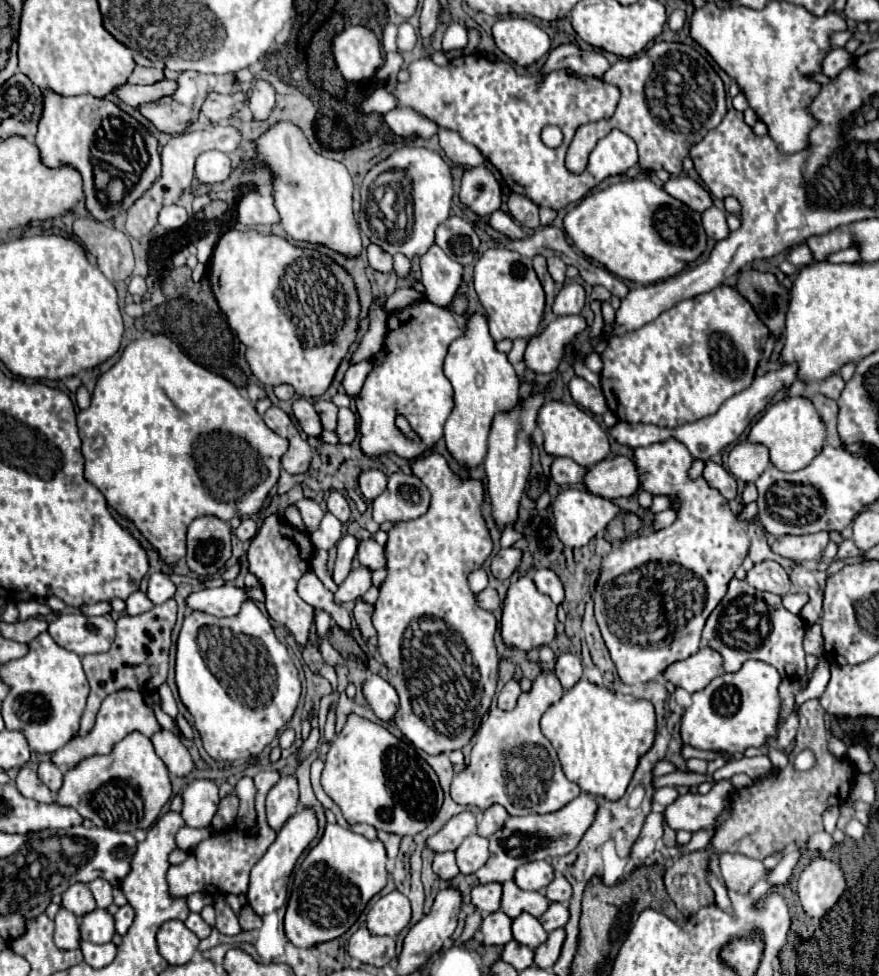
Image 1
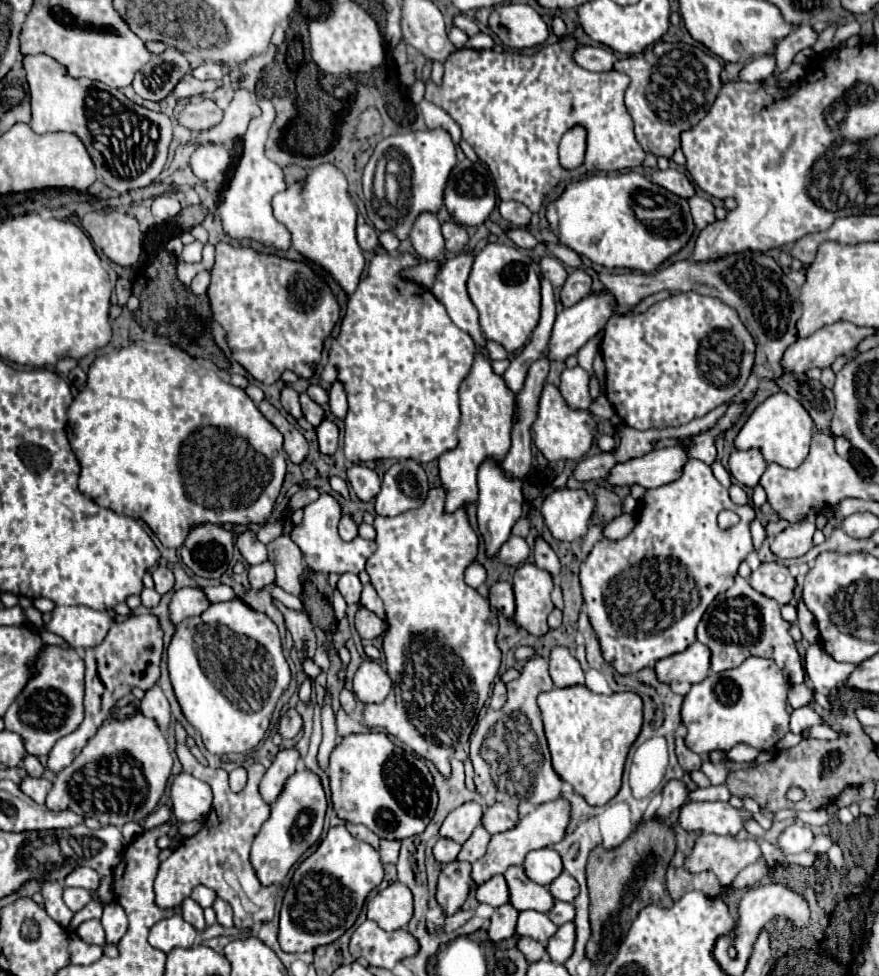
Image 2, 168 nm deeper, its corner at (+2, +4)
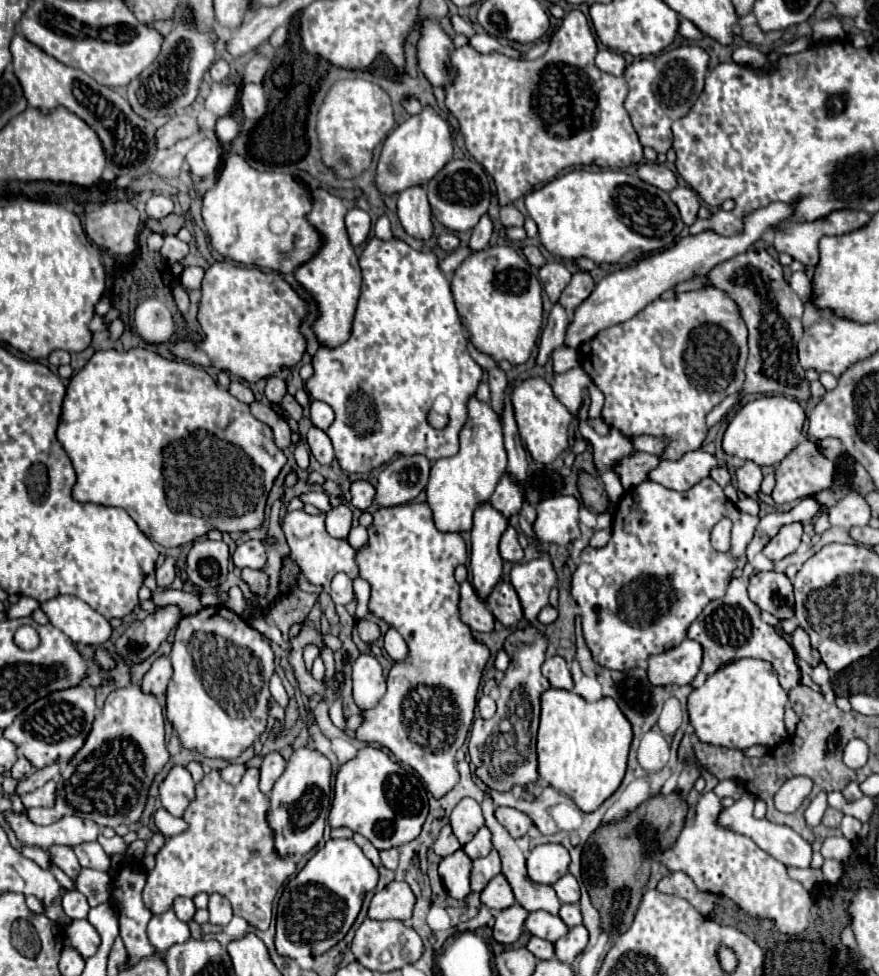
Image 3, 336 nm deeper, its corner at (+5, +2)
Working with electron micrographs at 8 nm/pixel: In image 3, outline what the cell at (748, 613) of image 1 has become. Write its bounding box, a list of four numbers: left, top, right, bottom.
[688,578,800,692]

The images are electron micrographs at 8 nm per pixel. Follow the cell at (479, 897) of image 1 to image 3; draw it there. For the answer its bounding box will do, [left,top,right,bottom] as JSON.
[480,874,516,910]

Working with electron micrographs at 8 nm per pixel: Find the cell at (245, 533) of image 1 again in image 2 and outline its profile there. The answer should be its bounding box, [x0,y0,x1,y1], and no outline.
[237,530,267,564]

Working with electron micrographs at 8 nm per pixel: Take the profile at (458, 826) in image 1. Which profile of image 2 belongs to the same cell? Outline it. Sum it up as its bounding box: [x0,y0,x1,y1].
[439,802,483,844]

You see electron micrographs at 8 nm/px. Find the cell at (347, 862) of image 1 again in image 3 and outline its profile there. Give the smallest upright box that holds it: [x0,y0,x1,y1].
[276,838,378,958]

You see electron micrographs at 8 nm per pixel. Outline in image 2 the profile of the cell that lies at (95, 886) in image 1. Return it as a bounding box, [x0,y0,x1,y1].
[65,868,101,890]

